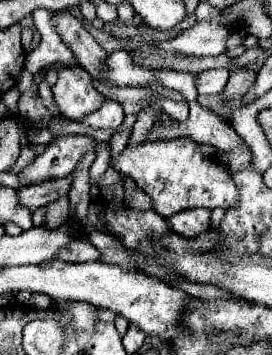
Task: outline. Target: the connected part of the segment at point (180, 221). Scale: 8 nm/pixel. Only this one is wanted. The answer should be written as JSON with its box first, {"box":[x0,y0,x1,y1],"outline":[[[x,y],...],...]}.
{"box":[168,210,210,238],"outline":[[[184,210],[182,214],[174,214],[174,218],[168,218],[168,222],[176,234],[184,238],[196,238],[198,234],[210,228],[210,212],[208,210]]]}

